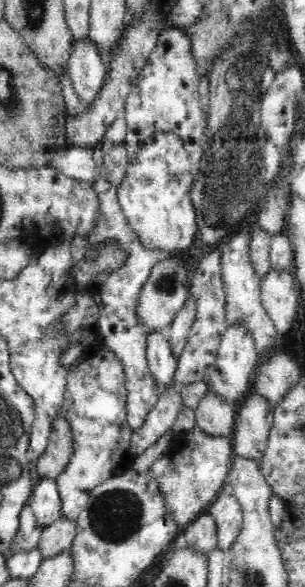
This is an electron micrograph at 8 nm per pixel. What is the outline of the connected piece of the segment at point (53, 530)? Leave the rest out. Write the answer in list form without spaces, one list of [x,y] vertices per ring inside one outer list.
[[[62,515],[56,522],[49,524],[42,531],[38,549],[42,558],[52,558],[59,555],[64,549],[70,549],[77,534],[77,521],[70,520]]]

